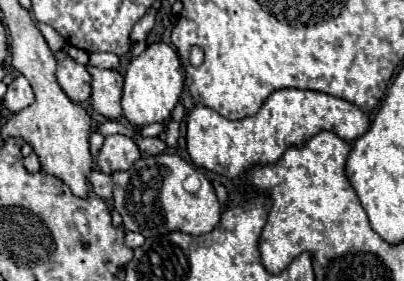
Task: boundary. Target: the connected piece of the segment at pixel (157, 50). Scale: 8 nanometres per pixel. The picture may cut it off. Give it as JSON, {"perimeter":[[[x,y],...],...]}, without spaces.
{"perimeter":[[[154,42],[126,68],[124,94],[122,94],[124,116],[134,126],[144,126],[152,122],[162,124],[170,118],[170,112],[178,104],[182,90],[184,90],[184,72],[176,50],[166,42]]]}

